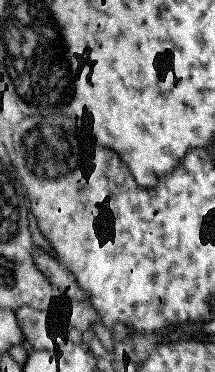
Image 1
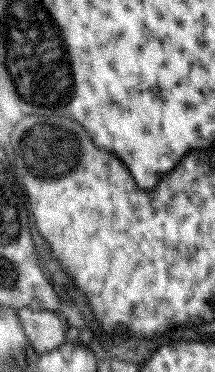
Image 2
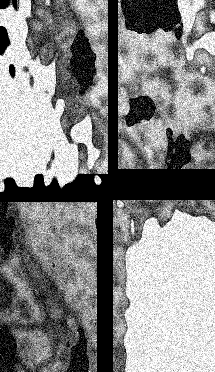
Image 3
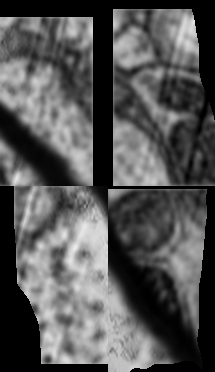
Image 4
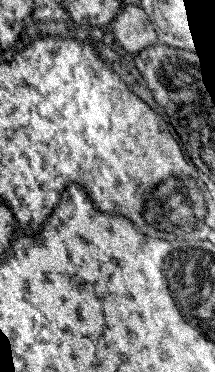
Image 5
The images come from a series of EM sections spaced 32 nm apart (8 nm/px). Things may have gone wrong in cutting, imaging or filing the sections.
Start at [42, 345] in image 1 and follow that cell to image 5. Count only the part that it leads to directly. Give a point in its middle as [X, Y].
[132, 28]

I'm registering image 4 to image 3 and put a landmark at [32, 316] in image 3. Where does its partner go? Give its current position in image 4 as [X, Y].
[138, 79]

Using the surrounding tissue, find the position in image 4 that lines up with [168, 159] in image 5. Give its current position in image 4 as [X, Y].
[156, 178]

